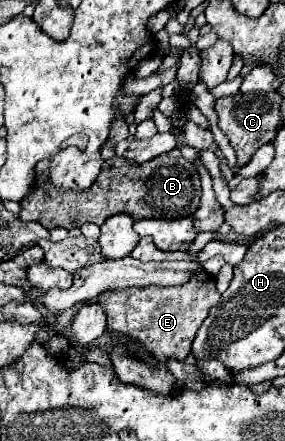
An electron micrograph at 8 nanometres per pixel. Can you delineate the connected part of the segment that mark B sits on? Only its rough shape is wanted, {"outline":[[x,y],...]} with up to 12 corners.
{"outline":[[178,148],[140,166],[114,156],[86,192],[48,186],[18,218],[72,230],[188,218],[200,206],[198,172]]}

